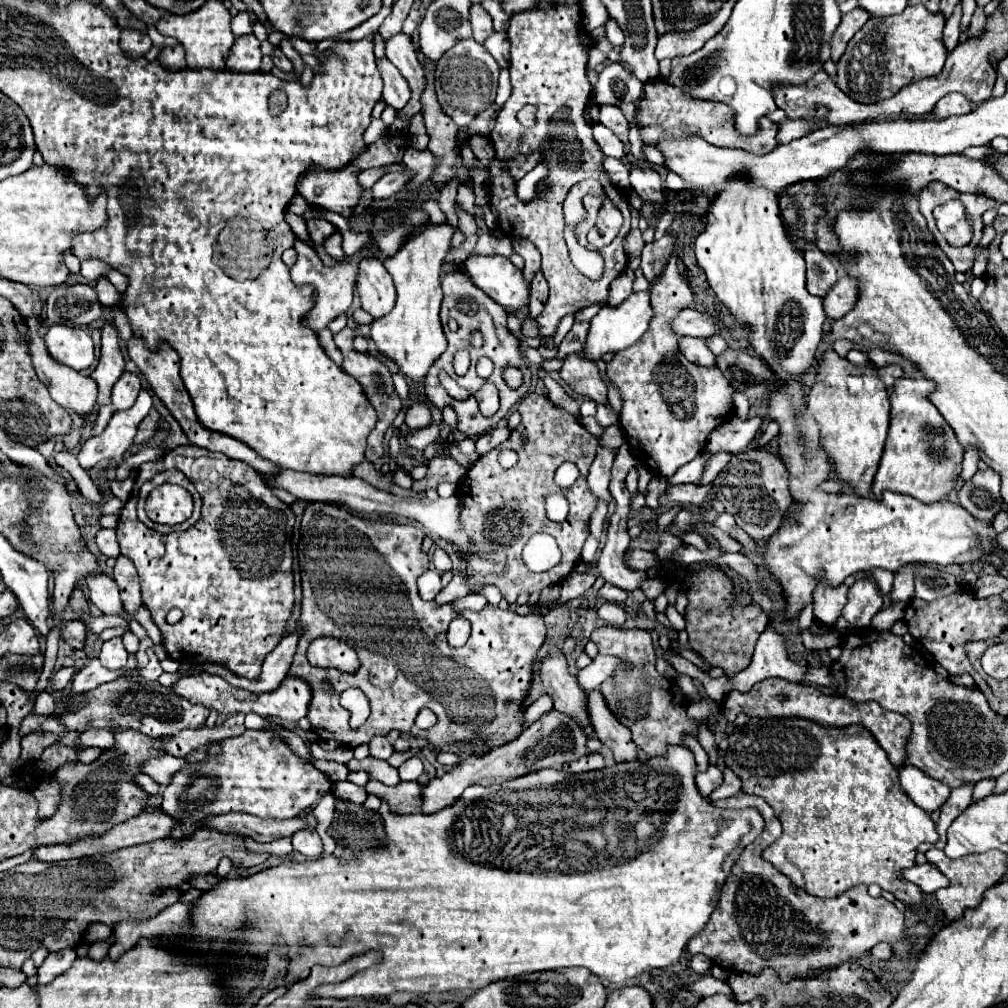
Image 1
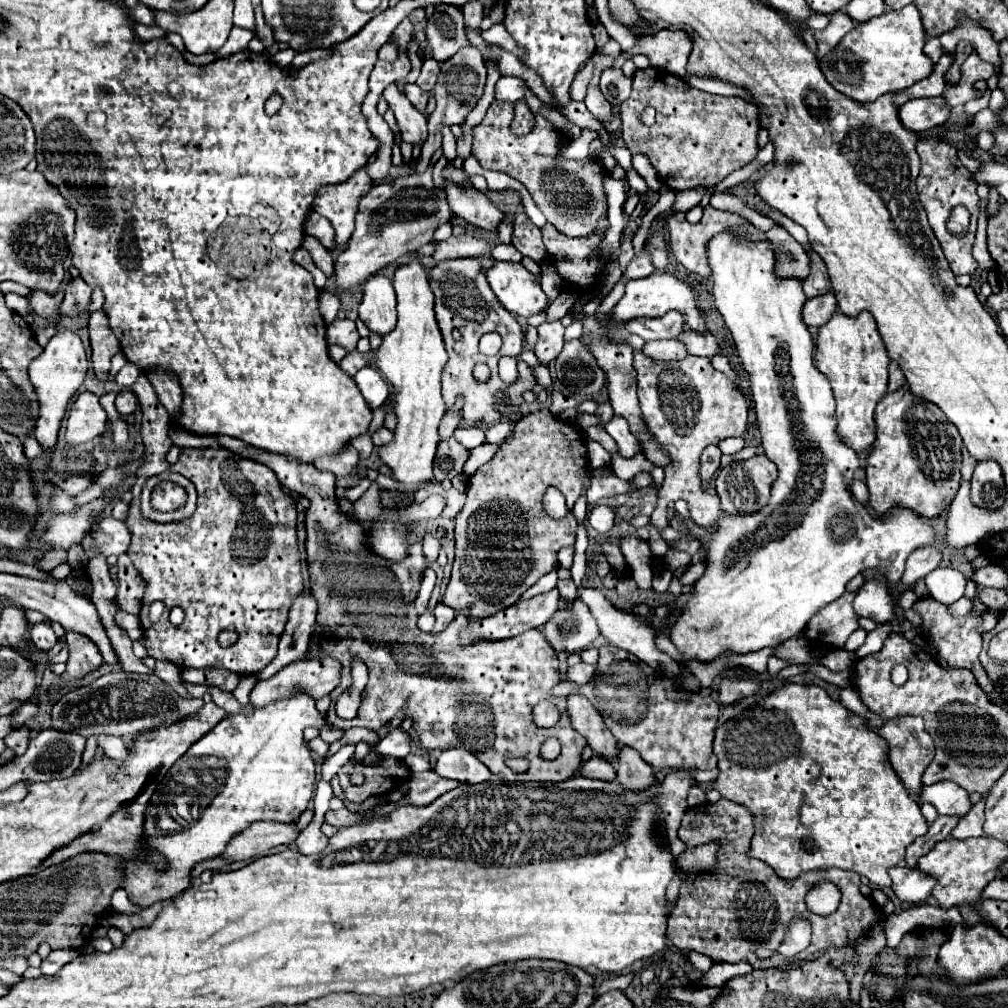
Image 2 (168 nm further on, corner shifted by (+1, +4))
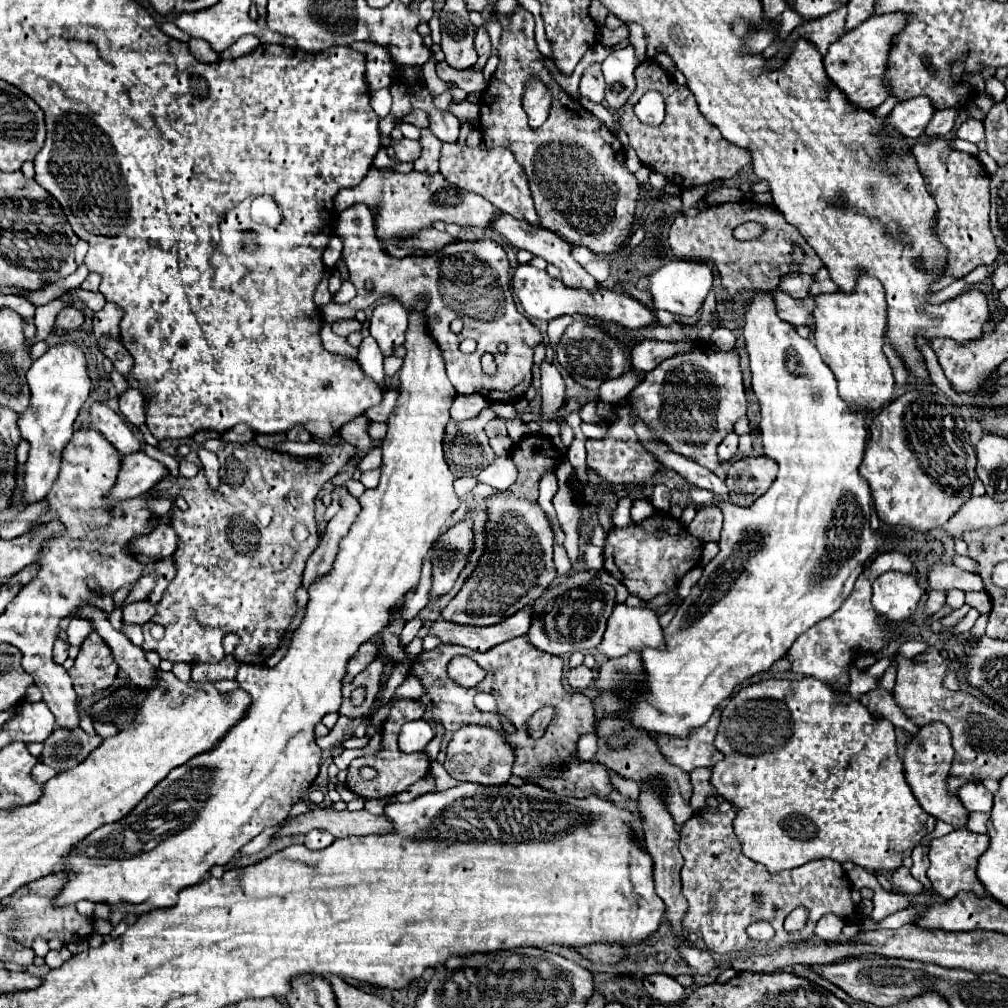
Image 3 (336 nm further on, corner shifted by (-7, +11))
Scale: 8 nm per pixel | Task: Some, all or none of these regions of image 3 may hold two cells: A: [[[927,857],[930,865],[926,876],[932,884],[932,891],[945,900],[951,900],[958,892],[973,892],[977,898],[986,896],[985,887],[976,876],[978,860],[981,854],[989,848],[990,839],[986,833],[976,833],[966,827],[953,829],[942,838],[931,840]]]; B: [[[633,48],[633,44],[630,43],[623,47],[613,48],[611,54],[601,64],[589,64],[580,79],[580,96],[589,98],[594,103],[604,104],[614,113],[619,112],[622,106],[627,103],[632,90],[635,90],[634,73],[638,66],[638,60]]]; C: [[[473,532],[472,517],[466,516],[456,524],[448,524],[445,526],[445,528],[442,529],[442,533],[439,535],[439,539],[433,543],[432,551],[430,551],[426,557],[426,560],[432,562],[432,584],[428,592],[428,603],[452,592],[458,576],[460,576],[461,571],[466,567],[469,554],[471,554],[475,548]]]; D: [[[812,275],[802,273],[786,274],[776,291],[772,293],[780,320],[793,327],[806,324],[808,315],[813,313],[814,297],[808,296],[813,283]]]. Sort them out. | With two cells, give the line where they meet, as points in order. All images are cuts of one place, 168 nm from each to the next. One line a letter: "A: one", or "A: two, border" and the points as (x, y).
A: one
B: two, border (601, 64), (600, 68), (604, 80), (603, 103)
C: one
D: two, border (776, 291), (784, 291), (795, 299), (808, 296)

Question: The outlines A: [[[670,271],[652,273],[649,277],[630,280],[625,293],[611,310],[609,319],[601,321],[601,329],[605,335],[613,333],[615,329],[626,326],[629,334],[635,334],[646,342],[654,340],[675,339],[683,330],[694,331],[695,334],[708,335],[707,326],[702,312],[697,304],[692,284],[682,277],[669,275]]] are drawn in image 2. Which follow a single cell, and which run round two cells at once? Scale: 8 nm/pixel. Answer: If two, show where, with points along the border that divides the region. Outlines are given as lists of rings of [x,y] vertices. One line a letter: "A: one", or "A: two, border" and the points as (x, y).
A: two, border (626, 325), (633, 318), (658, 317), (673, 309), (684, 316), (687, 329)

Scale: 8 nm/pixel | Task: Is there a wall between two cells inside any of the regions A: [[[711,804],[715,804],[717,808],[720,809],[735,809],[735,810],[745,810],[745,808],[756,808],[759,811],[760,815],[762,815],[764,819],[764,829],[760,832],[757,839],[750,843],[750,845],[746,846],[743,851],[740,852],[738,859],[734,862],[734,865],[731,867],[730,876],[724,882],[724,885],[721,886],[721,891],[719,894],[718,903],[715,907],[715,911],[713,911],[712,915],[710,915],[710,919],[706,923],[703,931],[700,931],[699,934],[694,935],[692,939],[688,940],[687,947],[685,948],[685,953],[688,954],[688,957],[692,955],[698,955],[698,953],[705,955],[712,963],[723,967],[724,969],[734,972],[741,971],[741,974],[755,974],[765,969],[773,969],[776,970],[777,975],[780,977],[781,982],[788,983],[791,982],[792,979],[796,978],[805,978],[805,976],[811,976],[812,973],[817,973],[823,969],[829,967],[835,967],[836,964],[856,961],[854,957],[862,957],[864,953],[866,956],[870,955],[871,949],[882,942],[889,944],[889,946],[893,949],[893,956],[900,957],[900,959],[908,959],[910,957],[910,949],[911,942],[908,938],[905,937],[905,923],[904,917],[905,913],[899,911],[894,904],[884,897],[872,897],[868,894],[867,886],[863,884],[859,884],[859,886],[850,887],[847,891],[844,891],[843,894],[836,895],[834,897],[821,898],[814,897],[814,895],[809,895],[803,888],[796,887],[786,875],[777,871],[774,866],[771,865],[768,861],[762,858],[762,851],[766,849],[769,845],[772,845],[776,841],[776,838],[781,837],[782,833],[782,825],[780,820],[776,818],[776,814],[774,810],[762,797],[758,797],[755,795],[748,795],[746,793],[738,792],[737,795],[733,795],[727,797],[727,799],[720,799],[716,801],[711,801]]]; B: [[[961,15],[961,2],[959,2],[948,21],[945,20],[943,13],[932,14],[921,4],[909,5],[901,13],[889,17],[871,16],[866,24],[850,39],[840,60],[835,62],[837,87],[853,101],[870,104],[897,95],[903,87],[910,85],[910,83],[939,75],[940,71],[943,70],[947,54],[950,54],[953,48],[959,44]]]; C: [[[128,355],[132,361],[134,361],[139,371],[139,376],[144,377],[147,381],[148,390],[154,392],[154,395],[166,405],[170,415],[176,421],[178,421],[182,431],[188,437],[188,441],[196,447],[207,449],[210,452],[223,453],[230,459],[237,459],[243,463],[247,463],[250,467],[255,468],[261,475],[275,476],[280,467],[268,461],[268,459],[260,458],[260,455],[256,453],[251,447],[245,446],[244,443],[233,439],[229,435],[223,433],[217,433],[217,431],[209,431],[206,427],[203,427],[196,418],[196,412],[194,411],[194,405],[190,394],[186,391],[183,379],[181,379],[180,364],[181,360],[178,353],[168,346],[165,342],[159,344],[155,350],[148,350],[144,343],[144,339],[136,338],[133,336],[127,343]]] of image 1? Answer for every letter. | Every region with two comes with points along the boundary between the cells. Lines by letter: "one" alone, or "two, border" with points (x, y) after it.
A: one
B: two, border (945, 20), (942, 42), (946, 47), (947, 53)
C: one

